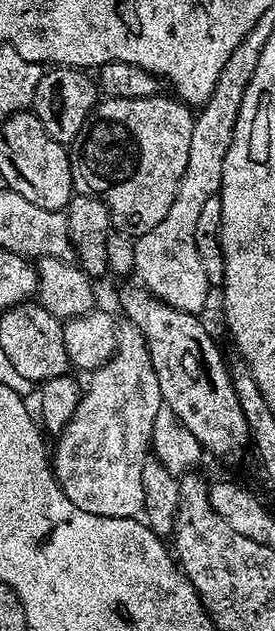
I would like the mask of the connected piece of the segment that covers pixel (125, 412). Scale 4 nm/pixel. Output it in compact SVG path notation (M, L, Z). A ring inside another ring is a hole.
M129 321L123 322L119 326L118 348L114 351L112 358L104 366L93 372L89 379L90 384L87 385L86 383L84 390L81 392L79 407L72 414L72 419L68 421L67 427L57 436L56 442L58 444L55 447L53 444L52 466L54 468L54 477L61 485L63 493L68 497L68 501L72 501L72 505L76 505L76 509L84 509L84 513L96 513L100 517L124 517L128 519L137 516L143 510L144 492L141 480L141 466L144 465L148 452L151 450L152 425L155 424L156 413L164 405L162 394L160 393L160 381L156 381L156 369L152 369L152 357L148 353L146 342L138 327Z

